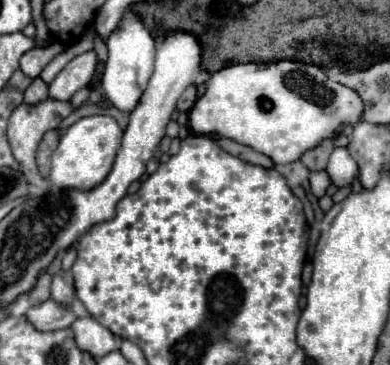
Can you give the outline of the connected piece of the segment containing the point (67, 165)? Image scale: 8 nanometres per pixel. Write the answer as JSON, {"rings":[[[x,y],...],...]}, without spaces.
{"rings":[[[87,116],[77,120],[61,136],[57,150],[51,156],[51,176],[49,180],[63,190],[91,190],[109,174],[115,154],[121,146],[123,130],[111,116]]]}

